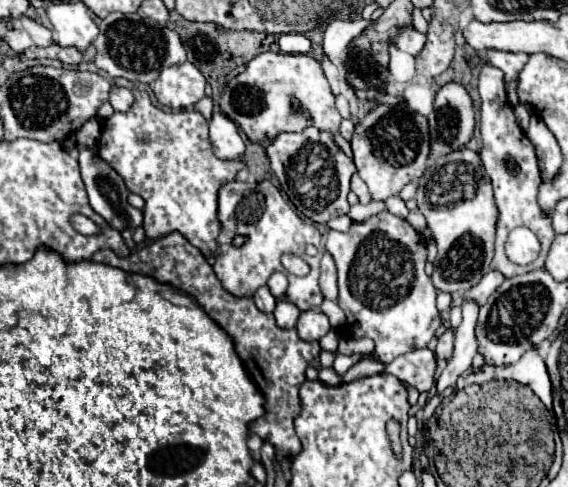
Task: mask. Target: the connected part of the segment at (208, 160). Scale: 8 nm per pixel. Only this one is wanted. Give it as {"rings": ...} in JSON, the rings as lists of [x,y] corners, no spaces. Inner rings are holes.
{"rings":[[[134,91],[134,103],[132,103],[132,107],[130,107],[126,113],[116,111],[114,115],[110,115],[110,117],[104,121],[104,125],[102,125],[102,137],[100,137],[100,141],[98,141],[98,151],[100,151],[102,159],[104,159],[104,161],[110,161],[110,165],[114,165],[114,169],[122,175],[122,179],[124,179],[126,185],[128,185],[128,189],[130,189],[132,193],[138,193],[138,195],[146,201],[146,205],[144,205],[144,231],[146,231],[148,239],[158,239],[158,237],[162,237],[162,235],[166,235],[166,233],[178,231],[178,233],[182,233],[194,247],[198,247],[206,257],[208,257],[208,255],[214,255],[214,249],[216,249],[216,235],[220,233],[220,219],[218,219],[218,191],[220,191],[220,187],[222,187],[224,183],[236,179],[236,173],[244,167],[244,161],[218,159],[218,157],[214,155],[212,145],[210,145],[210,139],[208,139],[208,123],[206,123],[206,119],[202,117],[202,113],[200,113],[198,109],[164,111],[164,109],[156,107],[156,105],[150,101],[148,93],[144,93],[144,91]]]}

